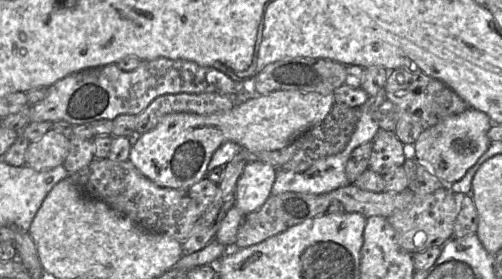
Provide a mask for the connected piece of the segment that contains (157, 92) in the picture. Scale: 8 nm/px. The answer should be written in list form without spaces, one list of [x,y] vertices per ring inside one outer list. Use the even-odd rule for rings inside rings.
[[[157,58],[141,60],[132,71],[123,71],[117,64],[89,68],[67,75],[48,87],[46,97],[30,107],[31,122],[67,121],[72,125],[97,120],[113,120],[121,114],[138,115],[158,96],[178,93],[232,94],[237,82],[222,71],[200,66],[193,61]]]

